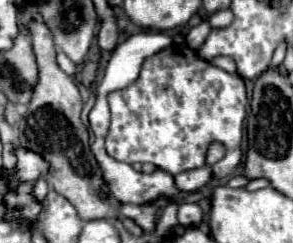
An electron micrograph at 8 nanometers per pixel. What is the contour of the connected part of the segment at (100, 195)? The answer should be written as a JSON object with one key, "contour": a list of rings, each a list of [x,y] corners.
{"contour":[[[42,21],[30,23],[34,53],[38,61],[38,87],[34,89],[34,99],[20,125],[16,125],[16,135],[20,145],[40,153],[50,163],[50,173],[46,181],[64,195],[78,211],[80,219],[116,219],[120,215],[120,201],[104,191],[104,177],[98,161],[94,159],[88,143],[88,129],[80,119],[82,97],[72,81],[56,63],[56,45],[50,29]]]}

